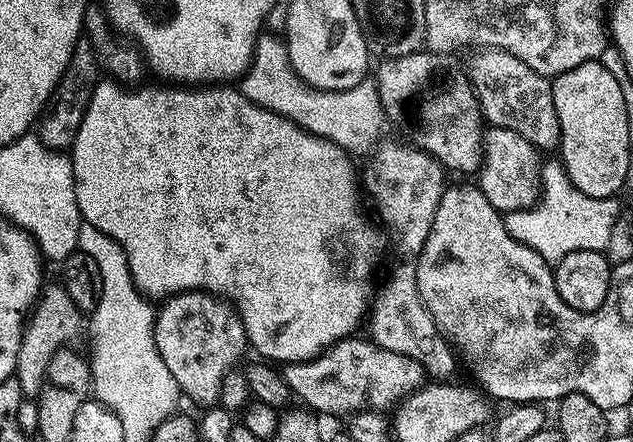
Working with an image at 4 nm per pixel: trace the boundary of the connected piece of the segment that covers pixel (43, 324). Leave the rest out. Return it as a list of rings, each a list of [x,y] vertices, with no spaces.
[[[60,284],[44,290],[31,316],[28,318],[25,335],[19,345],[19,359],[17,360],[16,378],[22,394],[36,399],[41,394],[41,386],[47,380],[49,360],[57,354],[58,349],[68,346],[69,339],[81,325],[83,314],[75,307],[75,303],[67,295],[67,291]]]

